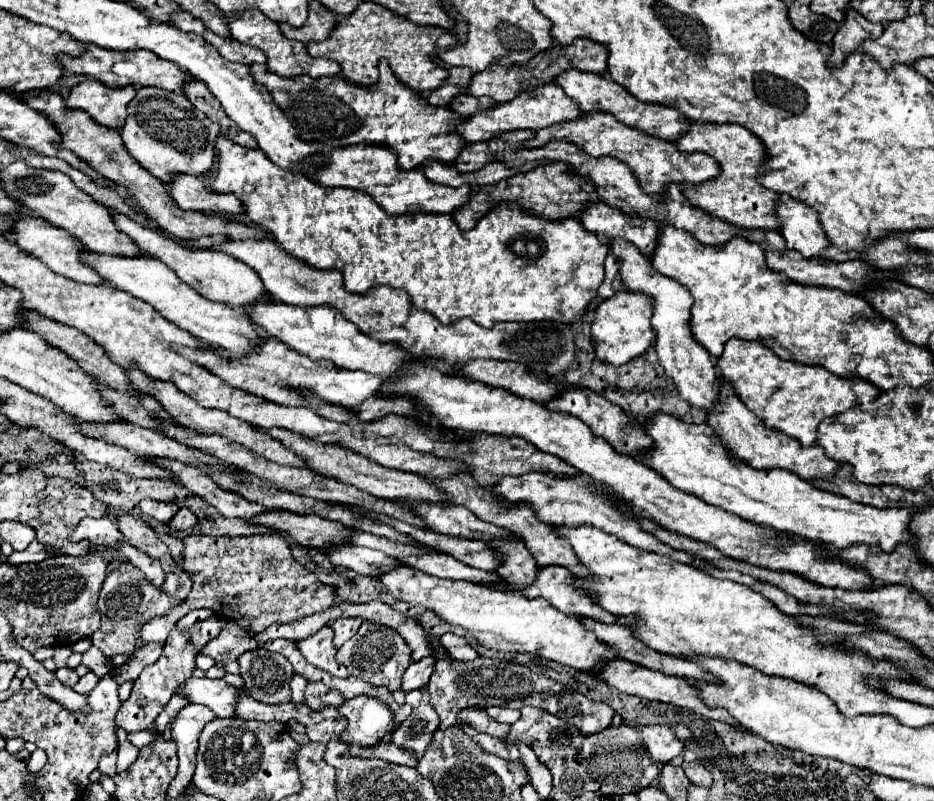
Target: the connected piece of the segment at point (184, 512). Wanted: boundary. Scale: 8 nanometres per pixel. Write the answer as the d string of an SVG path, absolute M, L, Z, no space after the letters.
M182 507L182 509L170 519L168 525L170 525L172 529L176 529L176 531L190 531L190 529L196 527L196 523L198 523L196 515L194 515L190 509Z

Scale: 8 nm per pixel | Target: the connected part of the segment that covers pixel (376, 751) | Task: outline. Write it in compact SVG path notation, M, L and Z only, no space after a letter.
M384 745L384 747L350 747L350 753L354 757L366 757L366 759L384 759L390 763L398 763L398 765L408 765L408 767L416 767L416 759L412 757L410 751L396 747L396 745Z

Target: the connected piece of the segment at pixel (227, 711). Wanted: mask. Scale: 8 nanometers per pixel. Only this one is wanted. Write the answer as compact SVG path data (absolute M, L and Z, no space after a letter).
M186 679L186 683L180 685L180 695L184 695L190 703L206 705L216 713L216 717L234 717L238 689L228 685L224 679Z

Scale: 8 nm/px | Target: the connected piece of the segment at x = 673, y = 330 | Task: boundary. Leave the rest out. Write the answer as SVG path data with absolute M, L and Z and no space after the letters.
M622 239L610 241L614 255L622 261L620 265L620 277L628 285L630 291L646 293L652 299L652 329L656 333L656 353L658 353L658 363L664 369L664 373L674 381L678 389L678 397L686 401L690 407L698 407L702 411L710 411L718 403L718 391L720 391L720 381L716 367L708 355L708 351L698 345L688 329L690 321L690 307L692 307L692 297L684 285L678 281L658 273L652 269L652 263L648 257L644 257L632 243L626 243Z

